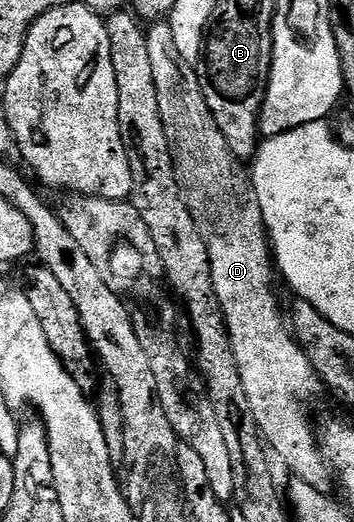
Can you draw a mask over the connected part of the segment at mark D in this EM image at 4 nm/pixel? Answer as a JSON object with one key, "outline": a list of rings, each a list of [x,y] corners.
{"outline":[[[165,21],[152,22],[146,28],[146,33],[149,61],[153,64],[153,81],[157,84],[157,106],[161,108],[165,137],[169,137],[169,153],[173,157],[177,185],[193,217],[193,225],[197,225],[197,233],[201,233],[201,241],[205,241],[205,249],[209,253],[213,290],[217,293],[217,301],[225,317],[233,361],[237,361],[237,373],[240,374],[241,385],[245,385],[245,397],[249,397],[249,409],[255,418],[255,426],[262,442],[272,452],[275,450],[279,454],[280,461],[295,474],[298,482],[313,485],[313,489],[324,493],[330,492],[333,475],[317,442],[317,431],[311,428],[311,419],[307,416],[307,402],[314,395],[324,394],[325,388],[309,357],[292,335],[284,312],[283,315],[279,312],[279,303],[271,288],[273,248],[261,205],[255,200],[255,187],[251,184],[248,168],[233,154],[229,145],[225,145],[225,137],[221,137],[221,129],[217,129],[217,121],[213,121],[213,113],[209,113],[209,105],[205,105],[205,93],[201,93],[199,76],[177,53],[177,45],[173,45],[173,33],[165,29]]]}

